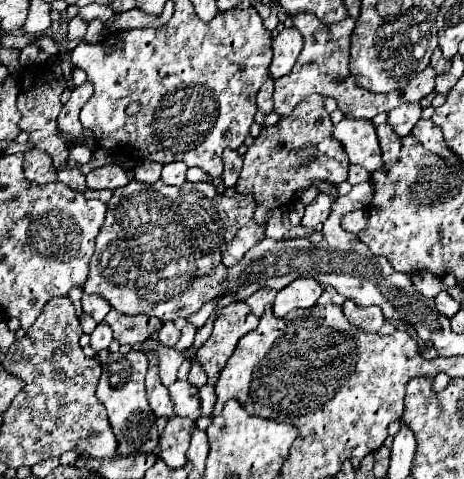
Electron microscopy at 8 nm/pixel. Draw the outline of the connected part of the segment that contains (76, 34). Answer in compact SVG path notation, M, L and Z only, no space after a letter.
M79 17L71 19L69 29L67 29L67 41L81 41L85 35L85 29L87 29L87 25Z

